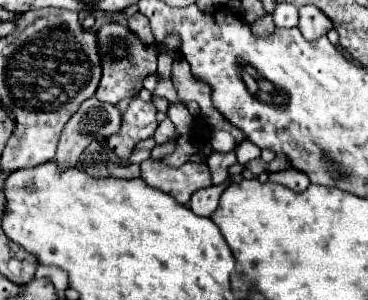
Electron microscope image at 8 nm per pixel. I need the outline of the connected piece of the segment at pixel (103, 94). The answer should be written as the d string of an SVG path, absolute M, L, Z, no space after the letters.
M115 22L103 24L99 28L99 32L95 34L95 38L97 38L99 58L101 58L101 68L103 68L101 82L95 92L97 100L117 104L123 98L137 96L139 90L143 88L143 78L157 70L157 56L159 56L157 46L143 44L135 32L131 32L129 28L121 26L121 24L115 24Z

